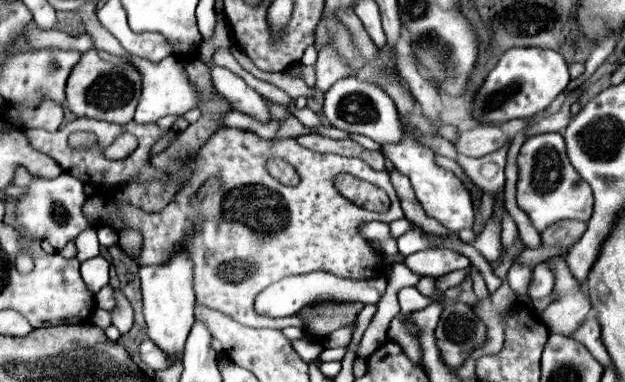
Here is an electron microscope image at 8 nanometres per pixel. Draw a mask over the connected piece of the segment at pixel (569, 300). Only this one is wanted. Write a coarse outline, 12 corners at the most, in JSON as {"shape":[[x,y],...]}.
{"shape":[[562,255],[554,271],[556,299],[544,309],[552,333],[570,335],[590,311],[582,283]]}

